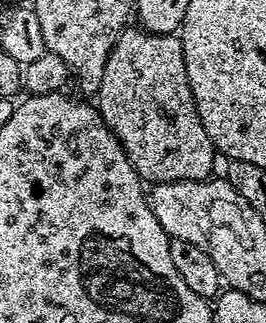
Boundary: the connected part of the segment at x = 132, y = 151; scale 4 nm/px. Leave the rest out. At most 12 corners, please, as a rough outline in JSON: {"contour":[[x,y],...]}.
{"contour":[[123,28],[96,93],[147,185],[211,179],[181,35]]}

